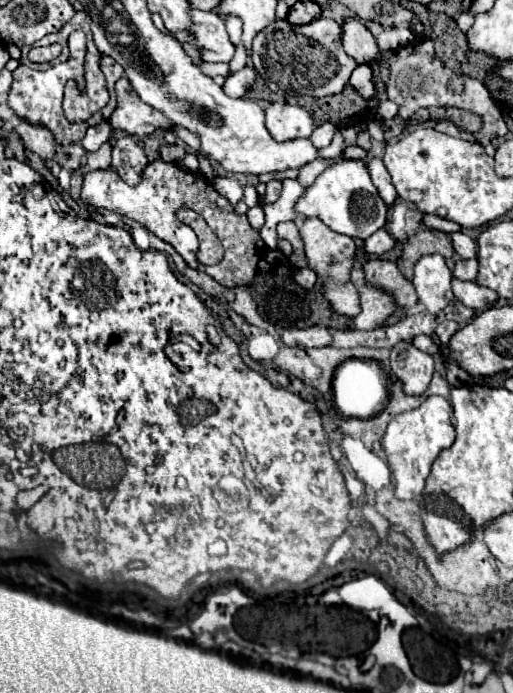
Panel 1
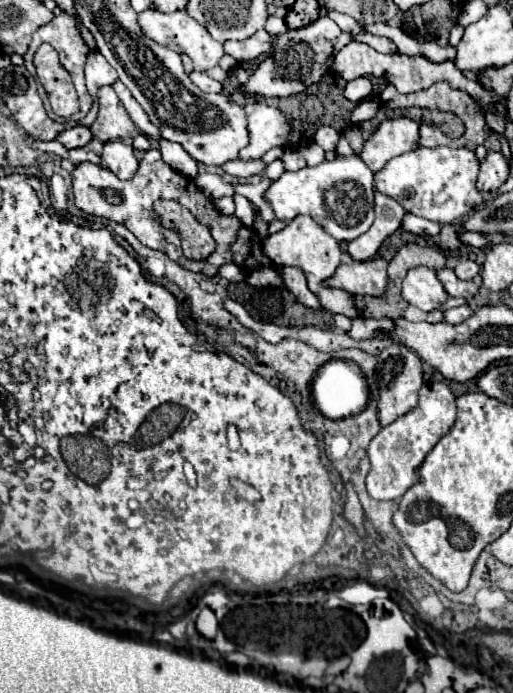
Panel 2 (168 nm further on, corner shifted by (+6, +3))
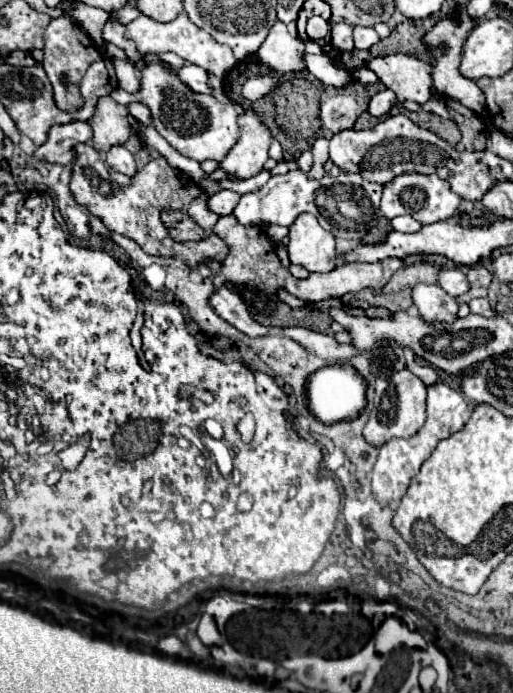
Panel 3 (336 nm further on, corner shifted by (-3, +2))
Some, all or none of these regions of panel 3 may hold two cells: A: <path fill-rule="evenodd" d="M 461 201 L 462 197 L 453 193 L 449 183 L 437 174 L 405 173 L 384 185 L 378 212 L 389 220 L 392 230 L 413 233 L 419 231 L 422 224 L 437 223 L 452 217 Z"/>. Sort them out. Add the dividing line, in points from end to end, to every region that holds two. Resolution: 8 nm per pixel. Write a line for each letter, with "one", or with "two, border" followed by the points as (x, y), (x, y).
A: two, border (389, 220), (393, 216), (409, 214), (421, 224)

